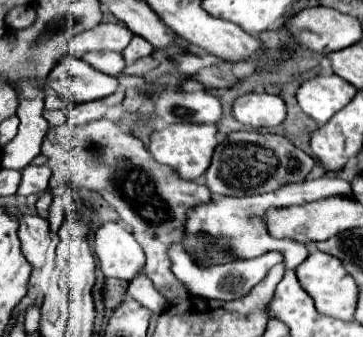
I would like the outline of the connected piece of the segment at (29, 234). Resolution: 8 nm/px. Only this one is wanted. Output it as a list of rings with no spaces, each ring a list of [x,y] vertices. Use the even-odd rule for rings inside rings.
[[[23,215],[19,219],[19,239],[25,257],[31,261],[35,269],[43,267],[45,251],[51,245],[49,223],[37,215]]]

